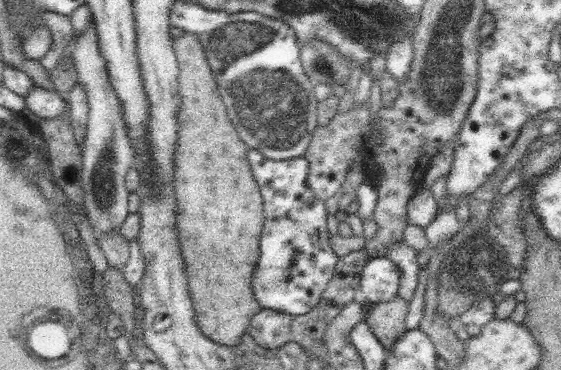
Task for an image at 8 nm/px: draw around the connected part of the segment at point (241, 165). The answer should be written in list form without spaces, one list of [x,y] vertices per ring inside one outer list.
[[[183,30],[183,34],[172,42],[178,61],[178,92],[181,96],[179,141],[175,151],[173,179],[175,200],[179,207],[176,213],[177,237],[200,330],[209,339],[234,347],[247,332],[251,318],[262,308],[254,298],[251,280],[259,257],[259,237],[265,219],[263,196],[259,193],[259,187],[247,163],[247,147],[231,125],[225,105],[217,93],[217,83],[213,79],[212,69],[199,38],[196,33]]]

